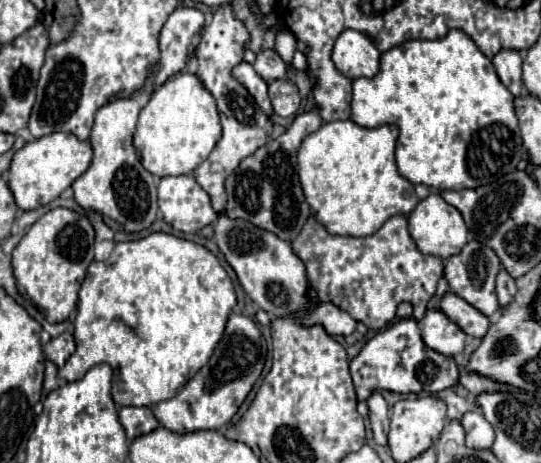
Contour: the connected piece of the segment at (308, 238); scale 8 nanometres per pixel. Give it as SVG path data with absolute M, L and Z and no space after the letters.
M403 215L391 217L369 237L331 235L315 217L309 217L305 229L293 241L293 251L305 263L307 279L317 289L319 301L337 305L369 329L381 329L391 323L401 301L409 301L415 311L423 313L443 275L443 259L423 255L413 245L407 231L407 217Z

